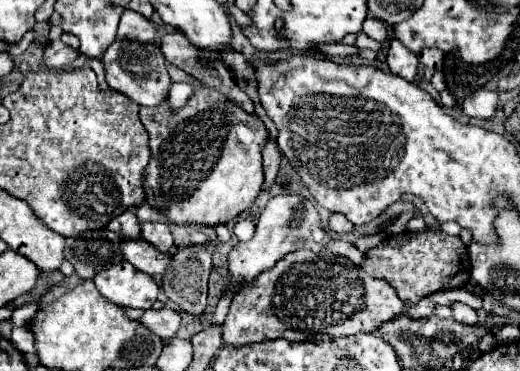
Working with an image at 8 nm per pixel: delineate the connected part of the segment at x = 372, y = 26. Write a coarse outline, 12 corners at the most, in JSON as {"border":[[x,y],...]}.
{"border":[[368,16],[364,32],[372,40],[386,40],[388,28],[382,20]]}

